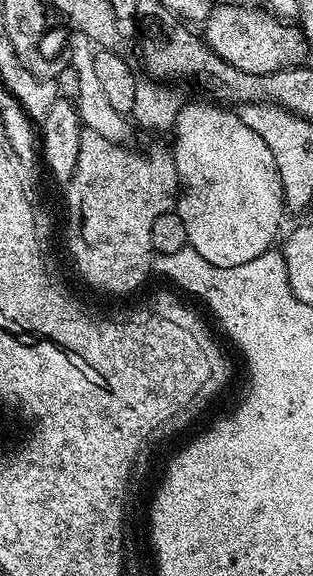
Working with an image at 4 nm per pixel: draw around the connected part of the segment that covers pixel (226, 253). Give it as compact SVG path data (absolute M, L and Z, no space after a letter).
M217 103L210 104L182 104L179 115L175 119L171 130L171 136L173 136L171 152L173 162L177 168L177 179L180 189L175 212L182 217L183 224L186 227L188 248L199 251L199 255L203 255L203 259L207 259L207 263L211 263L215 267L239 267L239 263L251 263L251 259L270 252L274 248L273 240L276 239L277 232L281 229L281 216L286 216L287 213L285 196L283 195L283 187L279 179L279 171L275 167L275 155L271 155L271 150L267 148L267 143L263 143L263 139L259 139L259 135L255 135L255 131L251 131L251 127L247 127L247 123L243 123L240 112L234 111L229 107L222 107Z

